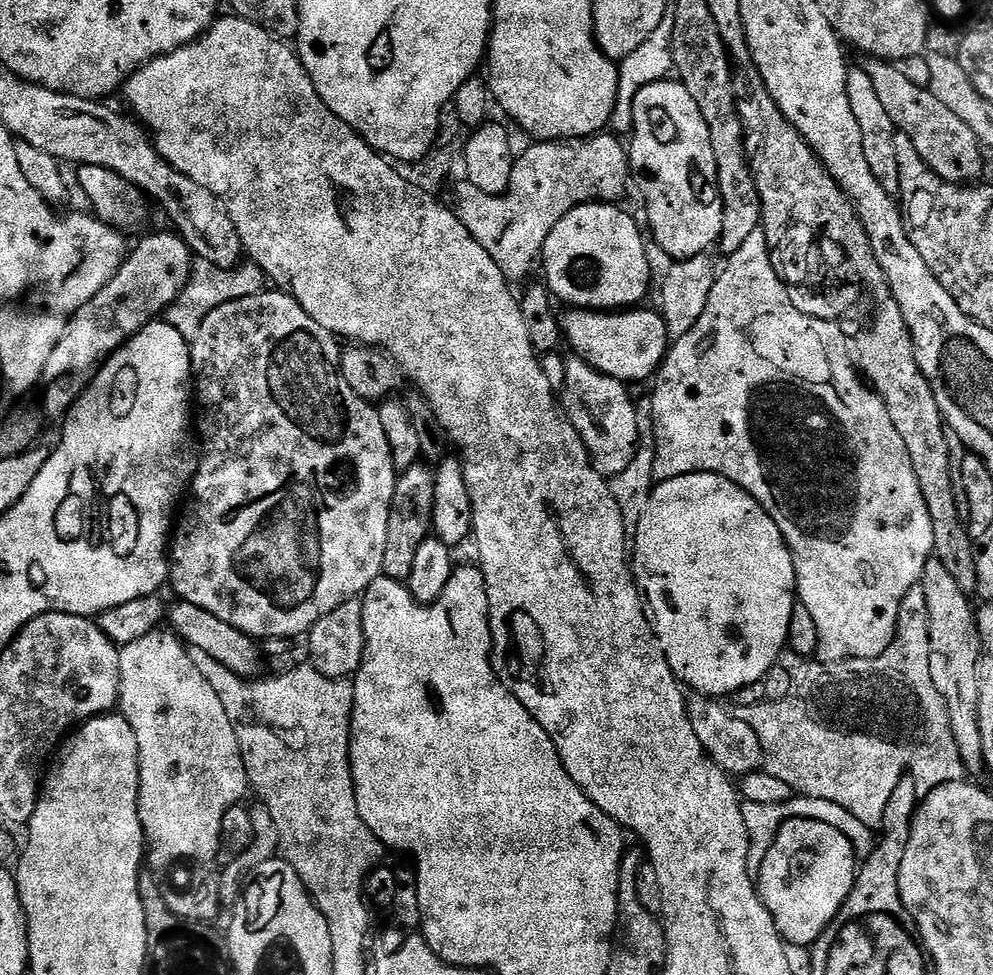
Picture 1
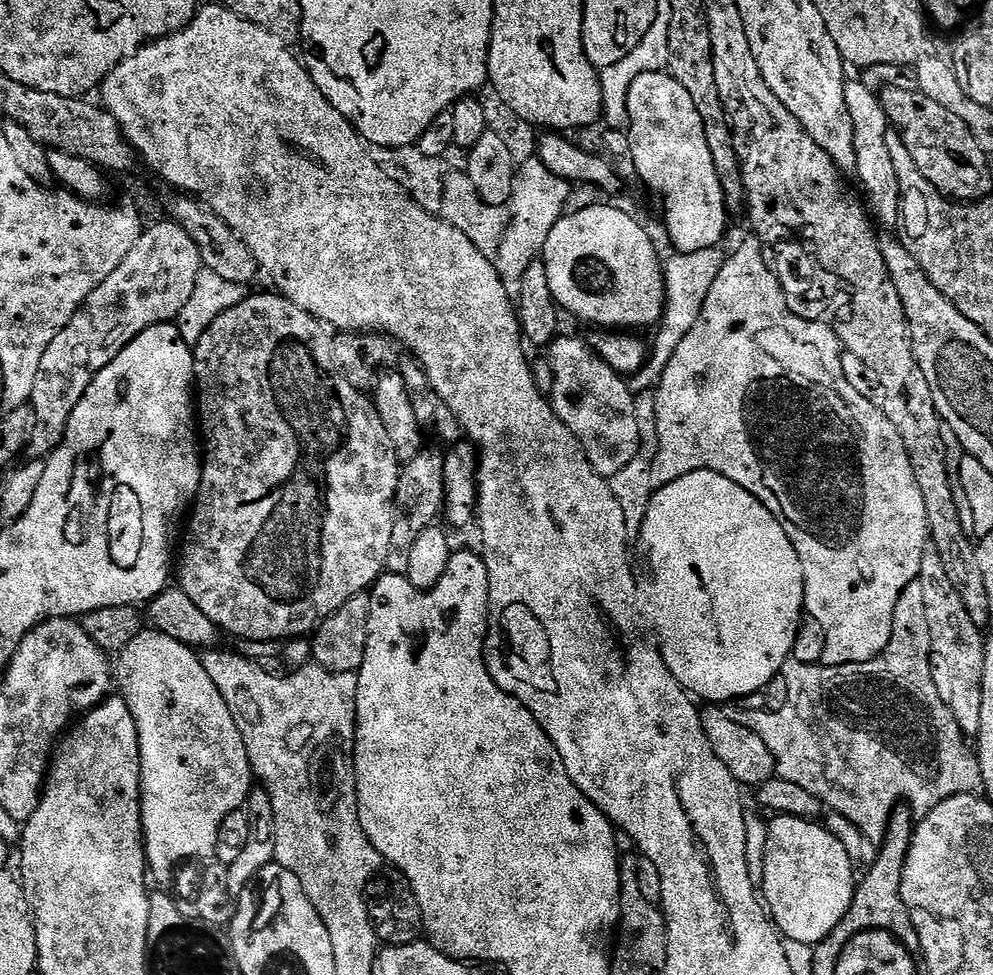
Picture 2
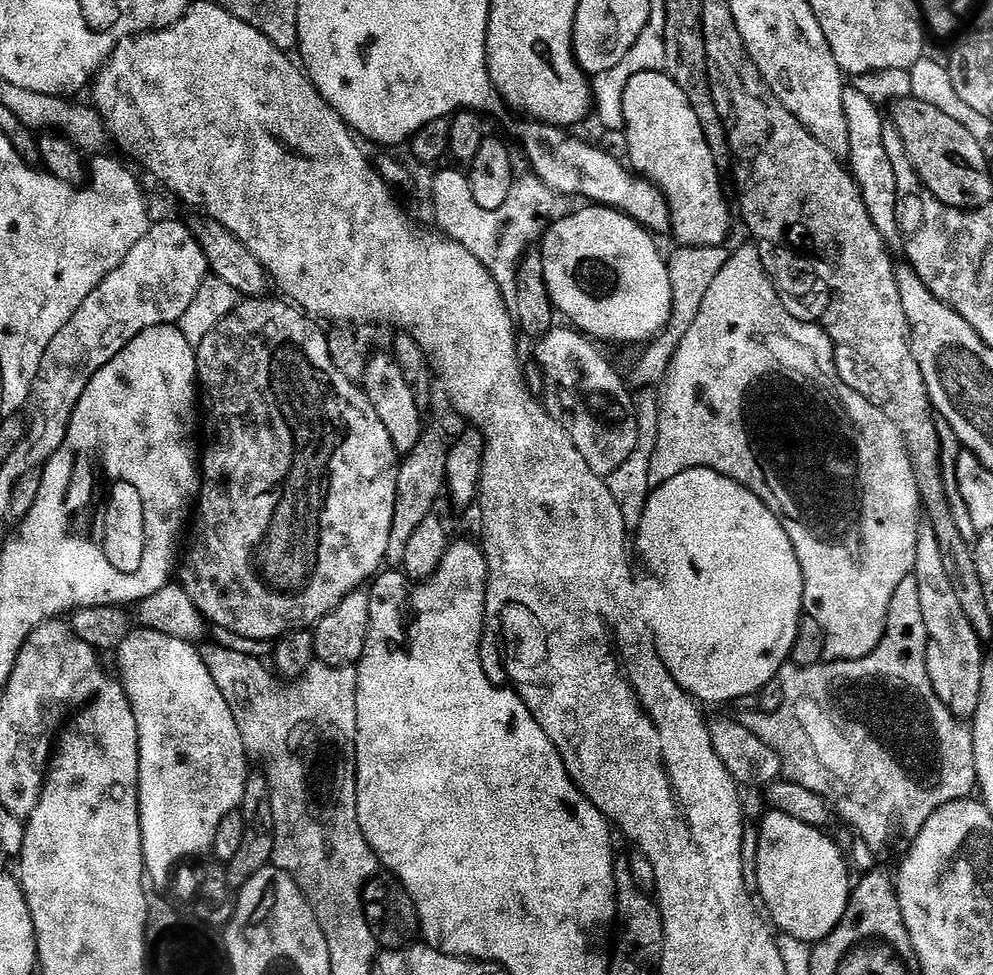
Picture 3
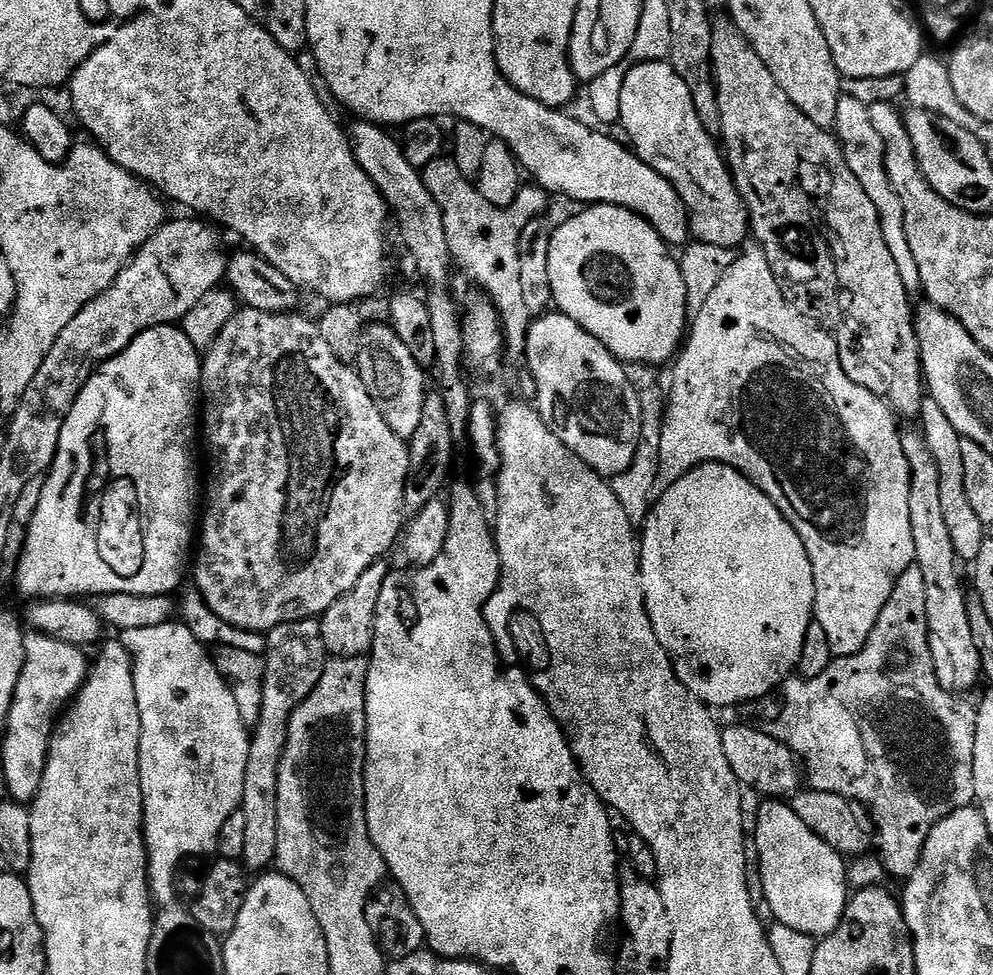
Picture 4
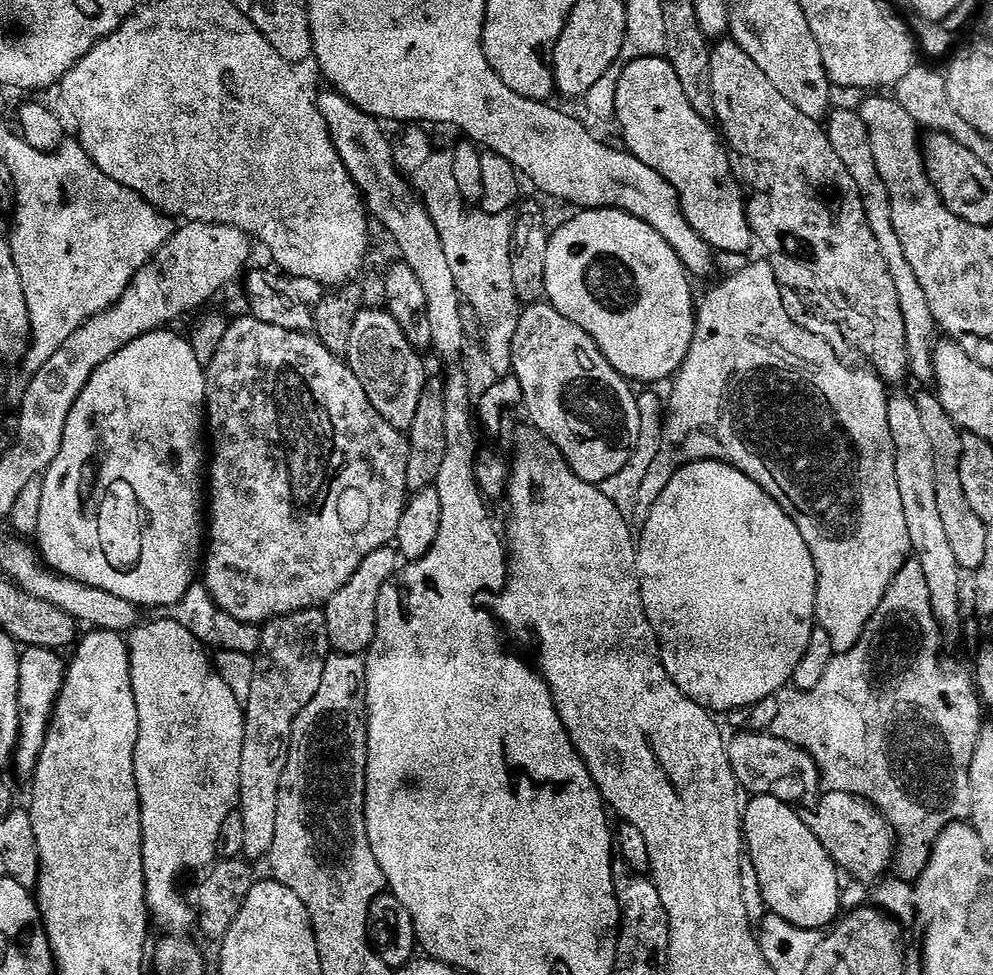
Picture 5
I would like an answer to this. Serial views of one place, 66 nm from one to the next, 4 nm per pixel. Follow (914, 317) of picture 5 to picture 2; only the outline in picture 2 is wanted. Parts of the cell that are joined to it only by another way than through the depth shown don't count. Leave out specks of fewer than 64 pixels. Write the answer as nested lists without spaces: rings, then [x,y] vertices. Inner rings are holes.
[[[860,78],[849,79],[845,83],[844,97],[846,98],[846,110],[850,114],[850,122],[854,122],[855,177],[859,177],[864,186],[863,195],[870,203],[875,219],[879,223],[881,220],[884,224],[899,225],[900,183],[898,173],[894,171],[894,162],[890,159],[890,150],[886,146],[886,134],[890,131],[886,110],[882,110],[879,95],[864,86]]]

